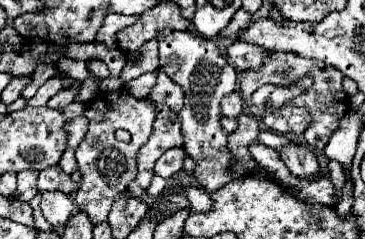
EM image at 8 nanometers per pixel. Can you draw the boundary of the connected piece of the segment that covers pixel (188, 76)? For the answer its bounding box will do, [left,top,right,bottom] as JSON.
[159,31,237,193]

